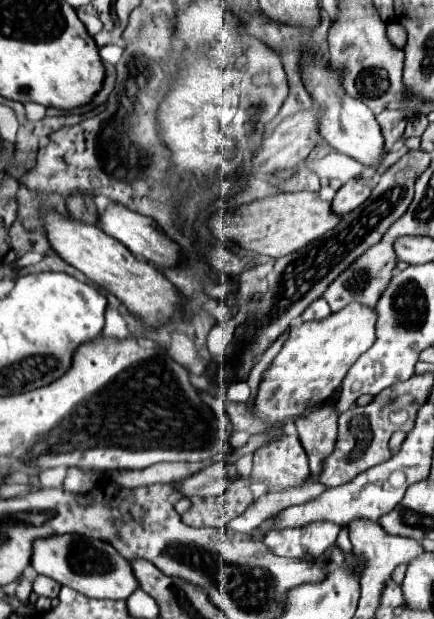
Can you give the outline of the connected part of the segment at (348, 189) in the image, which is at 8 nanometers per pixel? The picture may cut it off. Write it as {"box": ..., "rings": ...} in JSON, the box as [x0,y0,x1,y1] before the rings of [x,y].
{"box":[332,177,372,213],"rings":[[[360,177],[360,179],[350,179],[344,183],[336,197],[332,199],[332,207],[336,213],[350,213],[356,207],[360,207],[372,193],[372,179],[370,177]]]}

